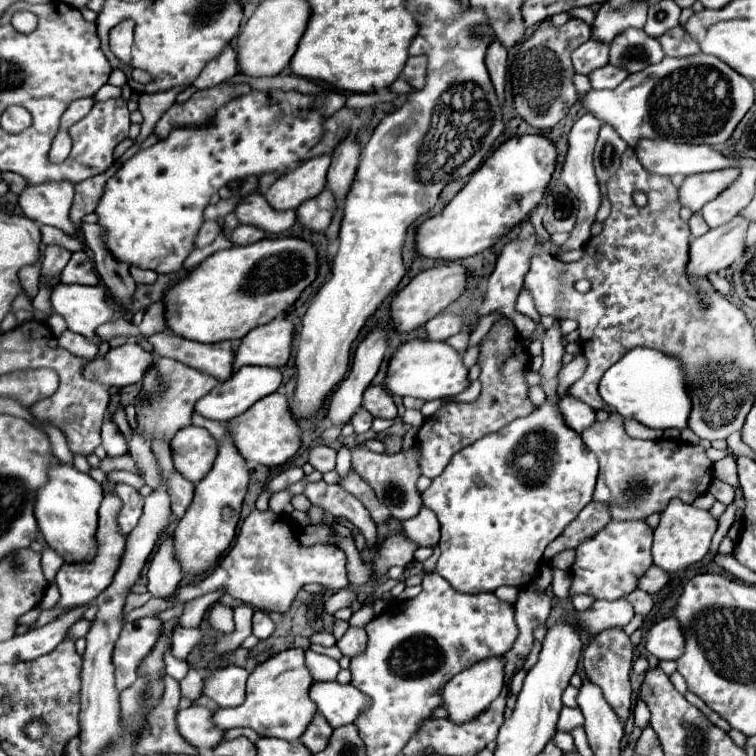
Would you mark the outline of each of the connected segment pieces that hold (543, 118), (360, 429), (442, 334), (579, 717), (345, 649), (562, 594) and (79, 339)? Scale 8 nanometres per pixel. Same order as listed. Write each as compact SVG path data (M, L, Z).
M570 19L560 27L554 27L550 21L544 21L524 43L514 49L508 65L514 109L534 129L552 129L578 101L580 95L572 83L576 71L572 67L570 55L578 45L586 43L590 37L590 27L580 19Z
M358 409L356 413L354 413L354 417L350 419L350 425L354 427L354 435L358 435L358 433L368 433L370 431L370 427L372 427L372 415L366 411L366 409Z
M440 313L424 325L430 341L446 341L448 337L460 333L462 327L464 327L464 319L452 313Z
M562 707L556 729L558 729L558 731L572 731L572 729L576 729L576 727L582 727L582 723L584 723L584 715L582 715L582 711L580 711L578 707L576 707L576 709L572 709L572 707Z
M348 627L344 637L336 645L340 647L340 651L346 657L352 657L352 655L358 655L360 651L364 651L366 641L368 641L368 635L366 635L364 627Z
M552 569L554 571L554 581L552 581L552 593L558 599L566 599L568 597L568 589L570 589L570 575L566 571L560 569Z
M64 331L58 339L58 345L78 357L84 357L84 359L94 359L98 353L98 345L88 343L88 339L84 339L82 335L76 335L72 331Z

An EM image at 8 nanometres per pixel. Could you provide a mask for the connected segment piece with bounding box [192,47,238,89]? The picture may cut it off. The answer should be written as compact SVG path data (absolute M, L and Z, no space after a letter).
M226 47L226 51L222 51L220 57L212 59L212 63L208 63L204 67L204 71L198 75L198 79L192 83L192 87L196 89L206 89L212 85L218 85L230 77L236 75L236 53L232 47Z

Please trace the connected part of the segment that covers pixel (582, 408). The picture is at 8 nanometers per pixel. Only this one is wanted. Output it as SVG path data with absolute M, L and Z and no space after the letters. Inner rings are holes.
M566 391L564 397L560 397L560 411L568 427L572 427L578 433L582 433L586 427L596 423L596 411L590 405L582 403L580 399L574 399L570 391Z

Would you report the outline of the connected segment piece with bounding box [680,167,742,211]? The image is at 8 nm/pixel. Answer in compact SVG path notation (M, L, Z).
M726 167L720 171L686 177L680 187L680 203L684 207L690 207L692 211L700 211L704 203L712 201L726 187L730 187L736 181L736 175L740 175L740 171L740 167Z

